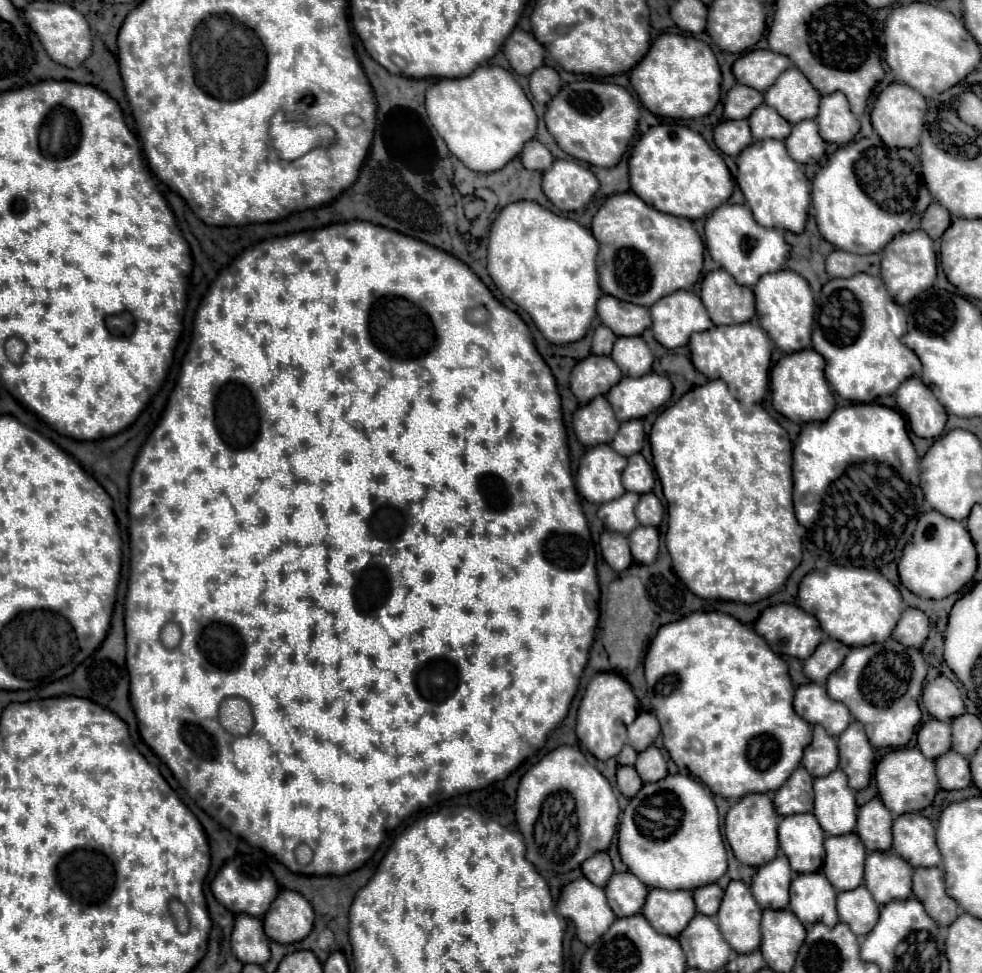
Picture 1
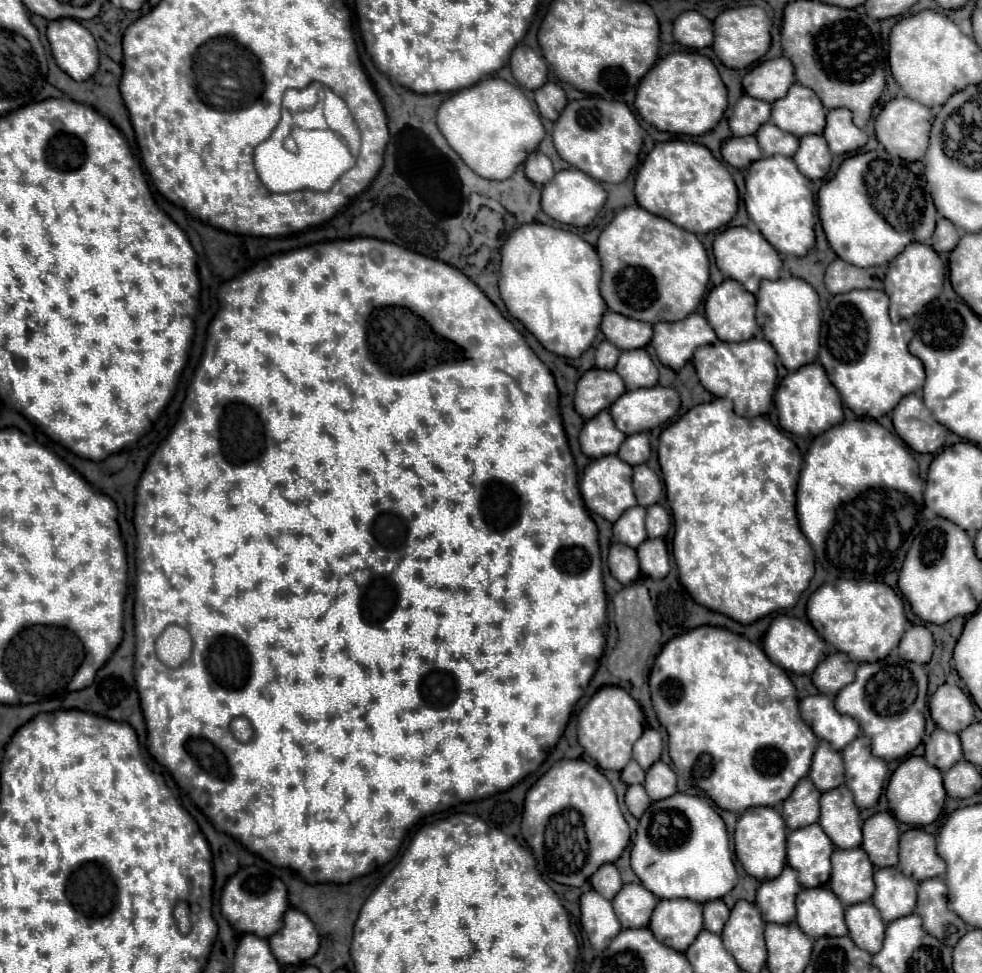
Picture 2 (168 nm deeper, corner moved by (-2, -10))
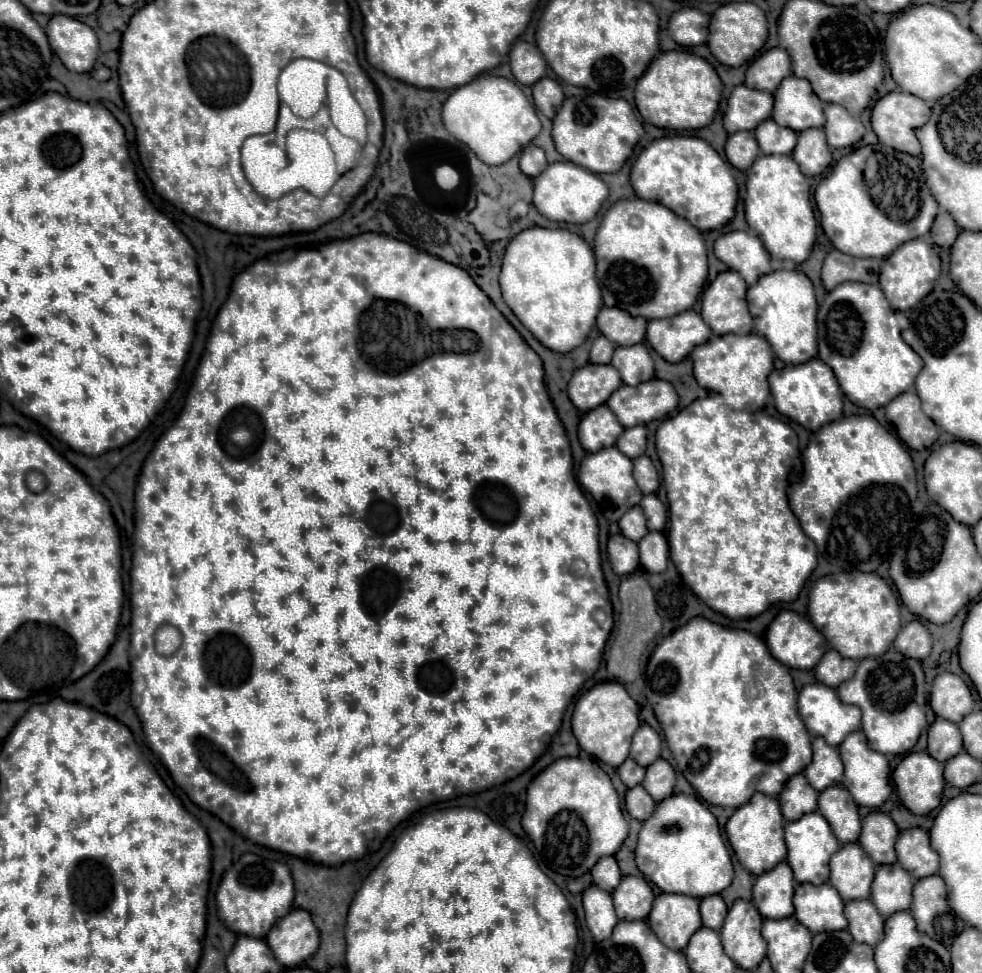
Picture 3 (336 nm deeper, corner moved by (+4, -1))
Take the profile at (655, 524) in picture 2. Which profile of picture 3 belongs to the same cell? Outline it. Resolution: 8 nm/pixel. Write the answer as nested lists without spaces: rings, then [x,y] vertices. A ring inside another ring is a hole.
[[[644,495],[640,501],[644,517],[648,521],[650,531],[662,531],[666,525],[666,507],[656,495]]]

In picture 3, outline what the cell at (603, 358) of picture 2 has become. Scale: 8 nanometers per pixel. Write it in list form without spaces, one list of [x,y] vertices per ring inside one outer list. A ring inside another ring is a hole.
[[[600,335],[600,337],[592,343],[590,361],[592,361],[592,363],[610,363],[612,353],[614,353],[614,343],[608,341],[604,335]]]

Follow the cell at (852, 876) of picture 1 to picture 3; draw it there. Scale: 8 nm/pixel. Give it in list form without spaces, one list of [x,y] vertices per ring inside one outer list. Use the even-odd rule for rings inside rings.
[[[846,843],[830,859],[830,885],[844,901],[868,899],[874,879],[874,863],[858,843]]]

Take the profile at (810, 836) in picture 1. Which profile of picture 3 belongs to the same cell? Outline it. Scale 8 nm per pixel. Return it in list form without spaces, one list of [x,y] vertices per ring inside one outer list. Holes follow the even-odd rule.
[[[818,811],[802,815],[798,821],[792,821],[784,827],[784,839],[786,839],[786,847],[788,847],[786,861],[790,863],[790,867],[794,871],[794,879],[798,883],[812,883],[812,885],[826,883],[828,875],[830,875],[828,859],[832,853],[836,853],[840,849],[840,843],[834,837],[828,821]]]

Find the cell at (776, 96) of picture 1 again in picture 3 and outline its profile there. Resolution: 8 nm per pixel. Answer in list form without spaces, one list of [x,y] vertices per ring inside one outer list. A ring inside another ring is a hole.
[[[794,75],[782,79],[780,87],[776,89],[772,119],[778,125],[794,131],[822,127],[826,121],[822,111],[822,101],[812,91],[810,83]]]

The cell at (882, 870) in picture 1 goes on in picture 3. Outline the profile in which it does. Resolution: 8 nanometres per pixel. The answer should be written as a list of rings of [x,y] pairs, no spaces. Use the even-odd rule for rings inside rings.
[[[900,863],[884,865],[876,869],[872,883],[872,903],[882,917],[890,917],[896,911],[906,911],[912,903],[912,875],[900,867]]]

